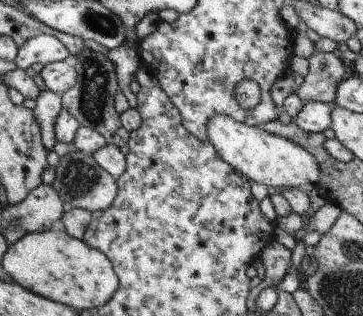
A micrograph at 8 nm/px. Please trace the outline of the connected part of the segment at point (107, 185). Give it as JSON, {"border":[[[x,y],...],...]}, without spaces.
{"border":[[[74,149],[59,159],[52,186],[68,209],[81,208],[93,213],[106,210],[113,204],[119,192],[116,179],[95,161],[91,153]]]}

